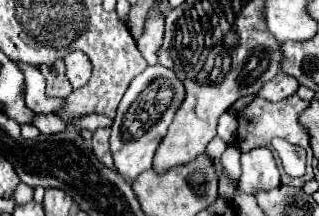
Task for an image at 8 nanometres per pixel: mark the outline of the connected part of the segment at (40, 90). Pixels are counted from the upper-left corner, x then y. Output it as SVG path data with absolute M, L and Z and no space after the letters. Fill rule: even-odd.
M17 63L17 67L23 71L25 75L25 83L27 83L27 93L25 93L25 107L33 113L53 113L61 107L63 99L53 99L45 95L45 78L38 68L25 65L25 63Z

